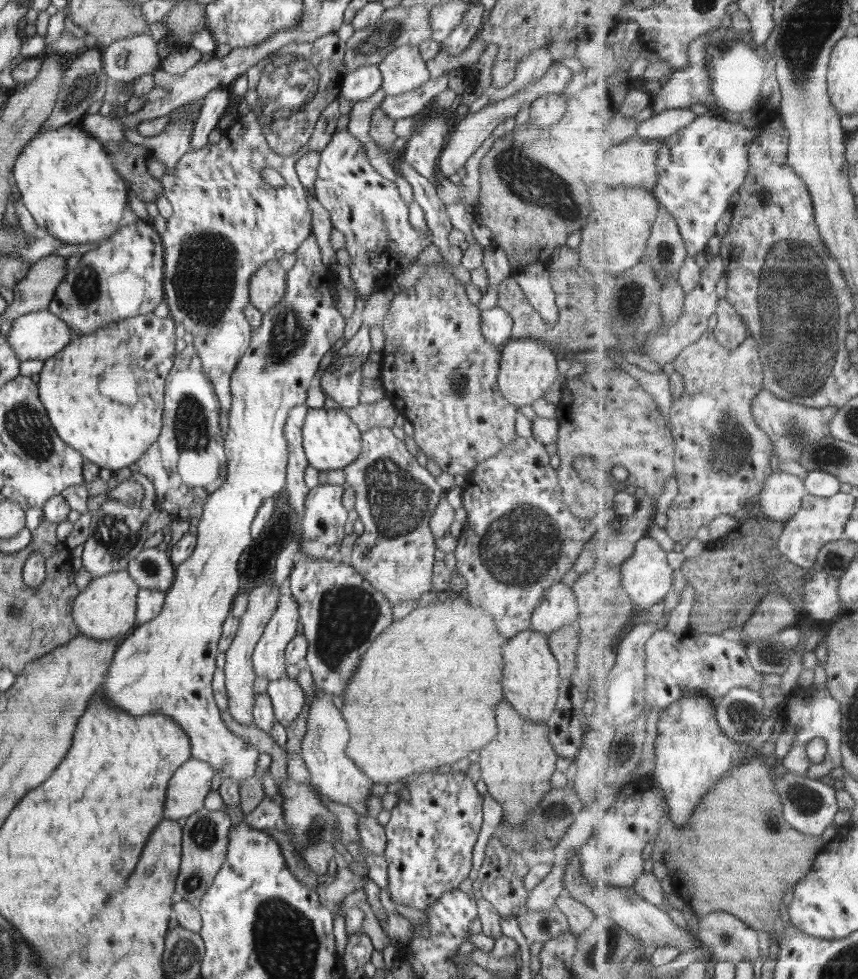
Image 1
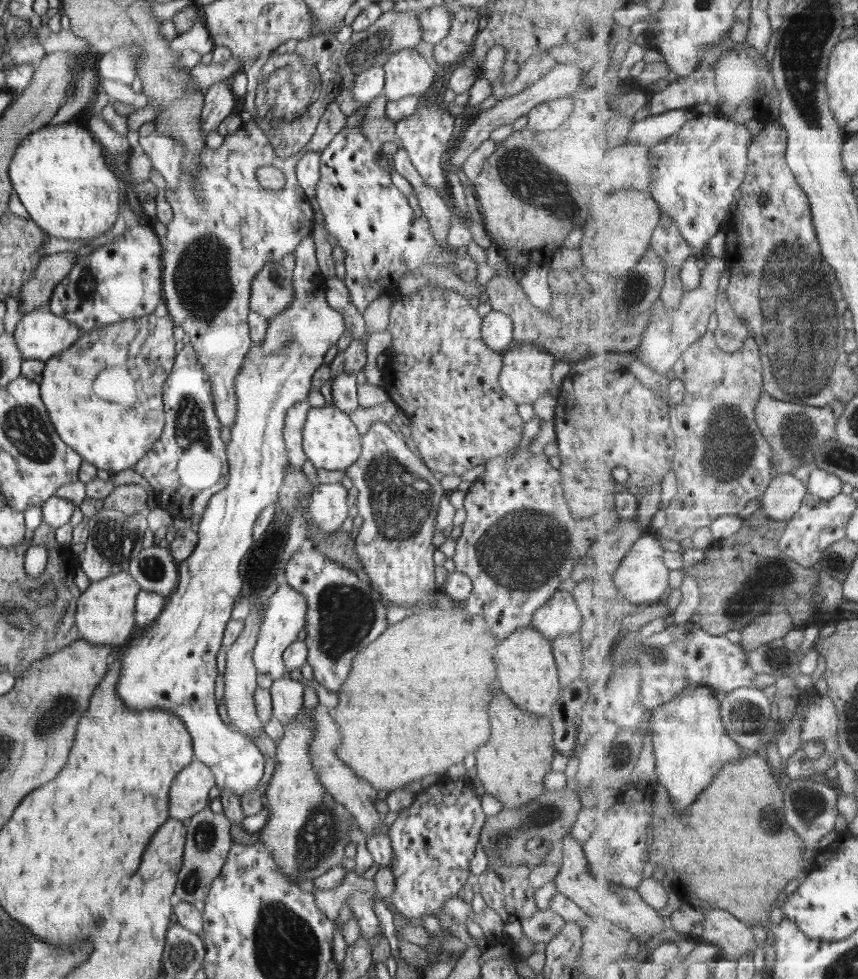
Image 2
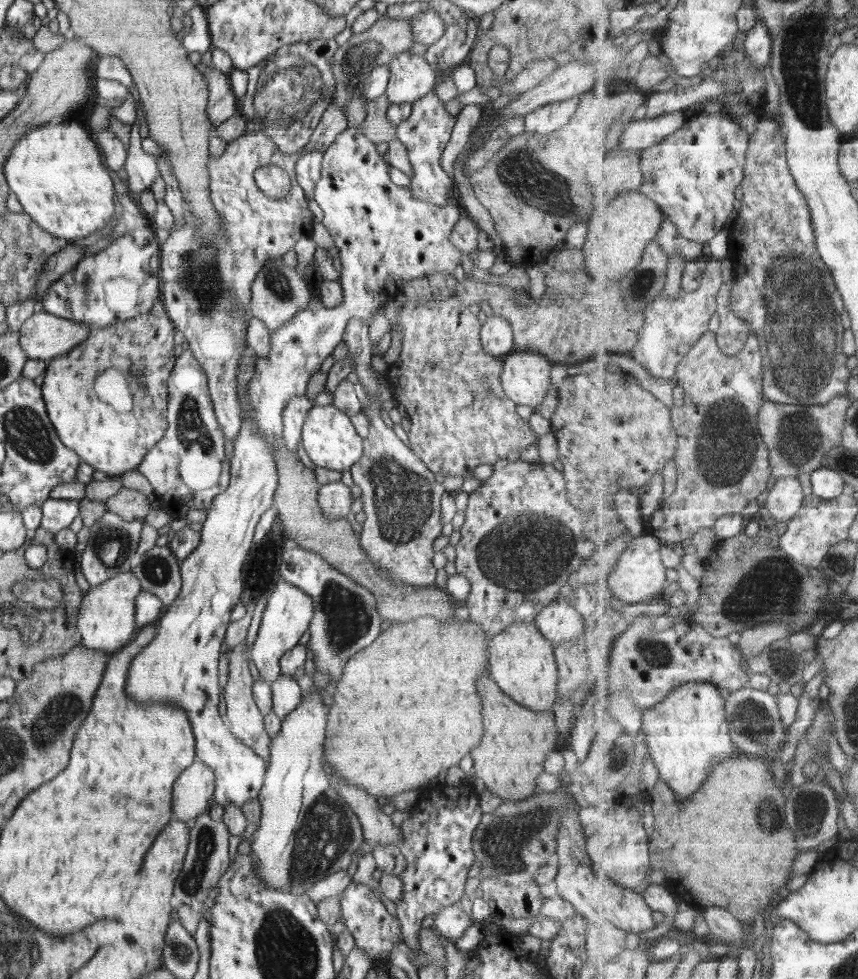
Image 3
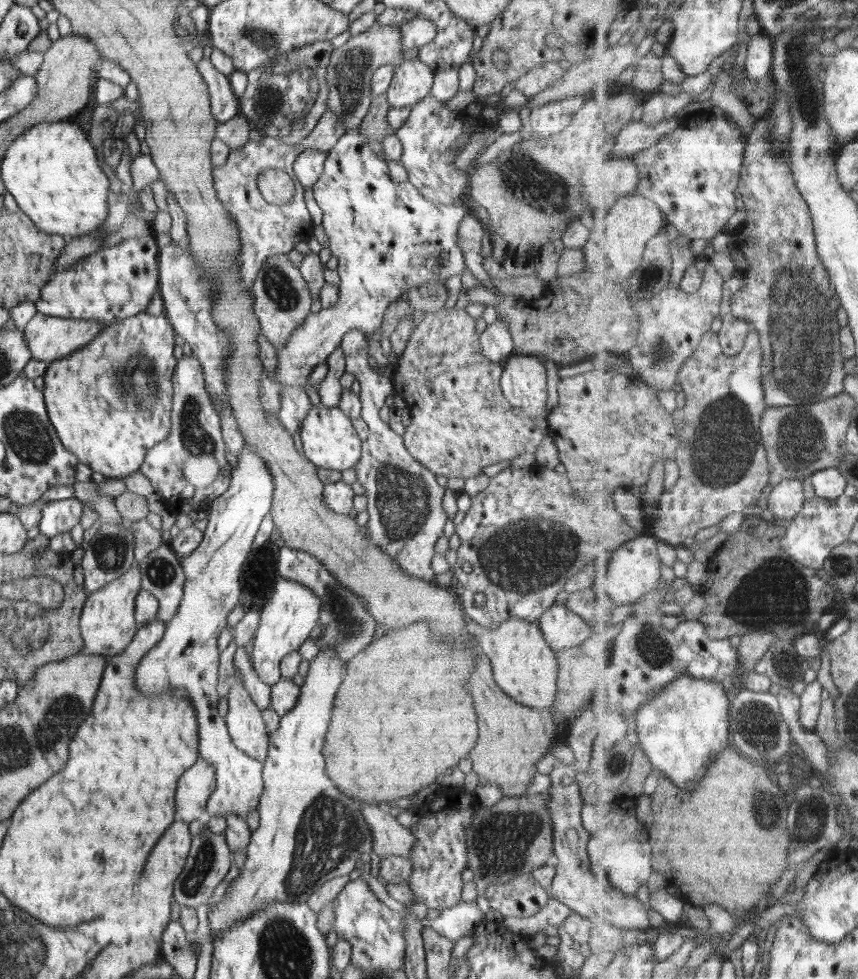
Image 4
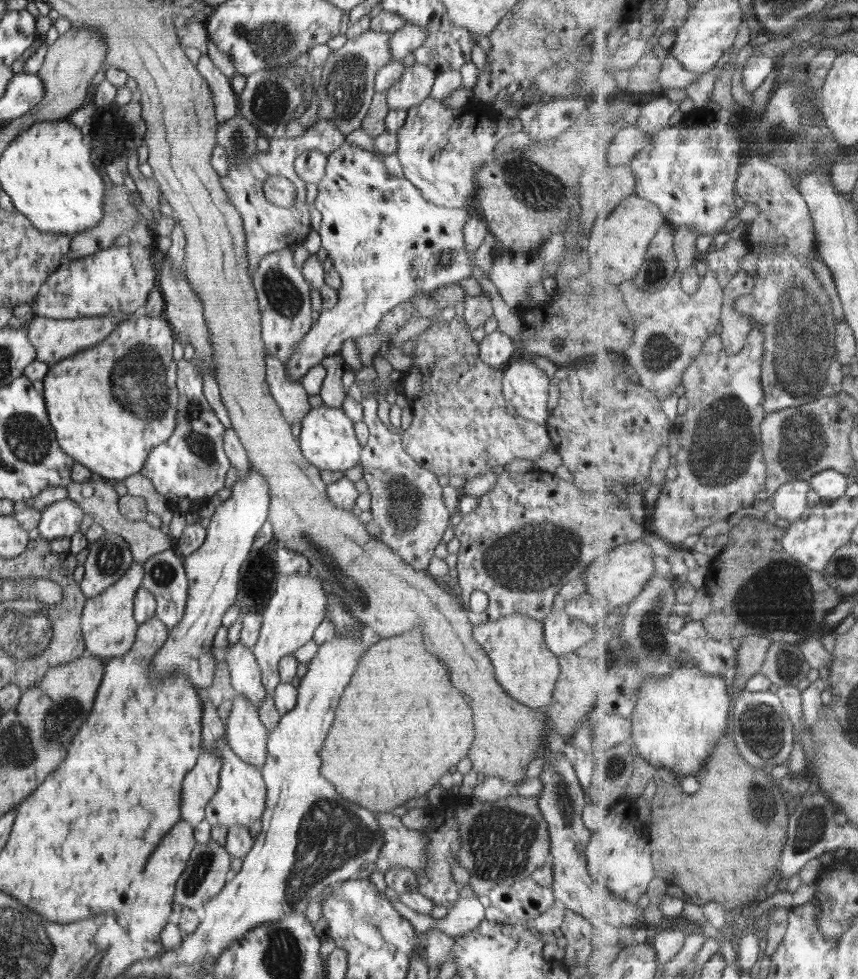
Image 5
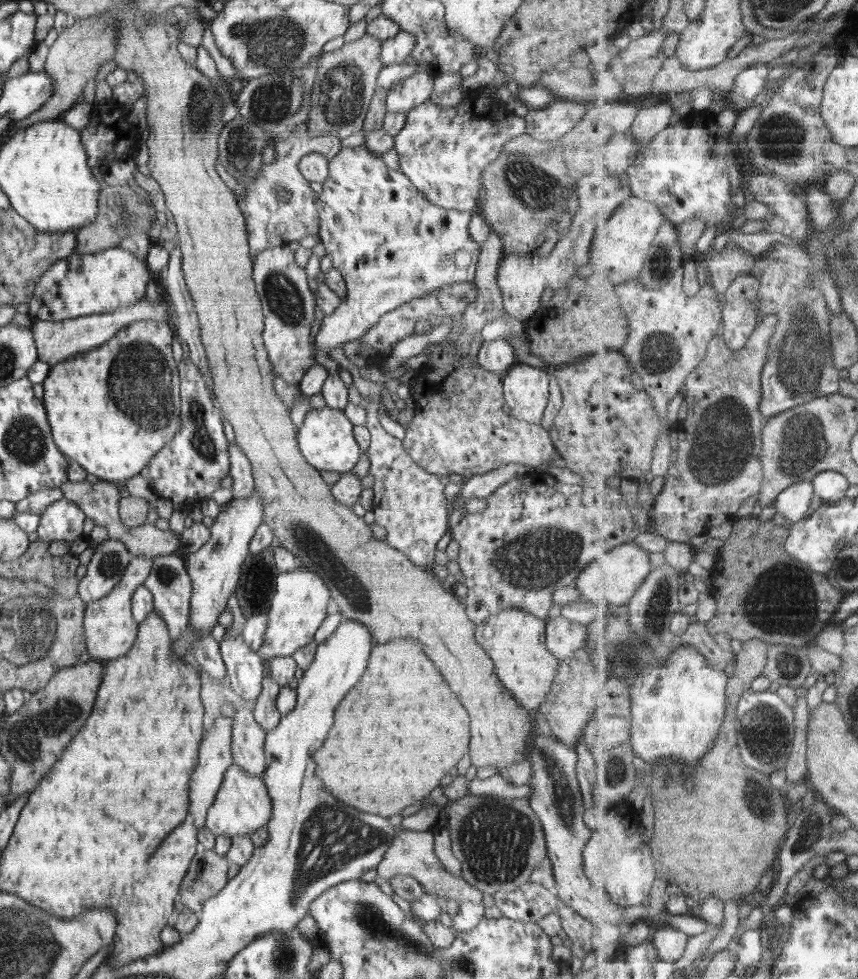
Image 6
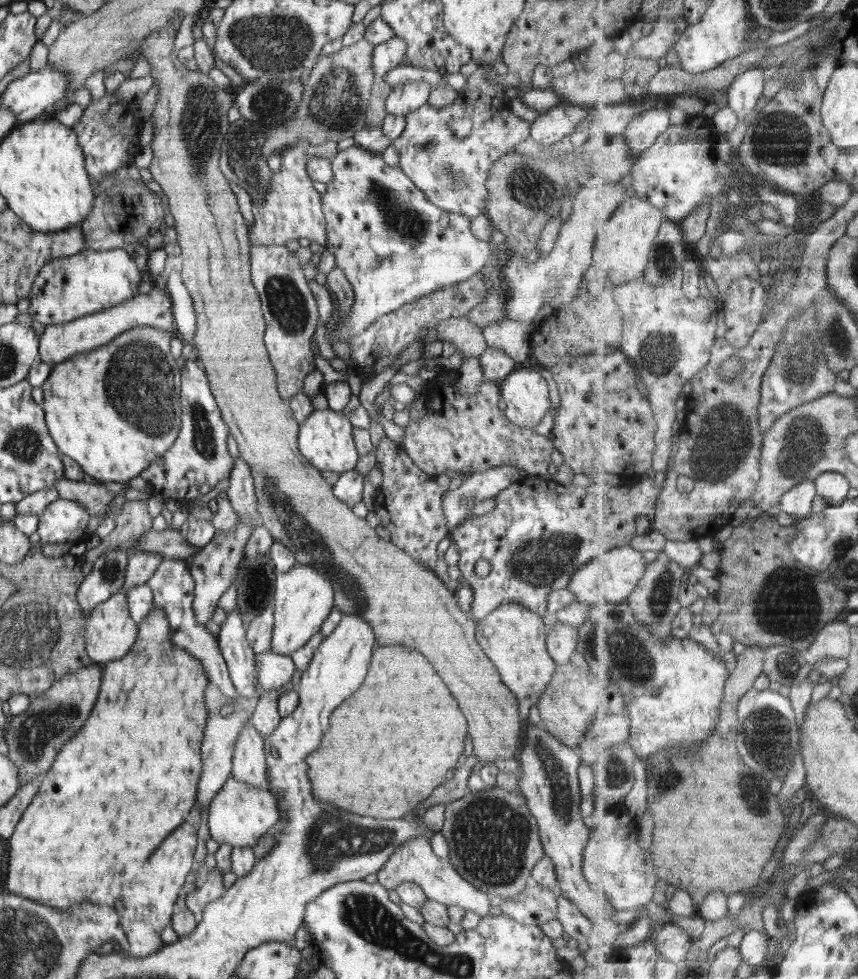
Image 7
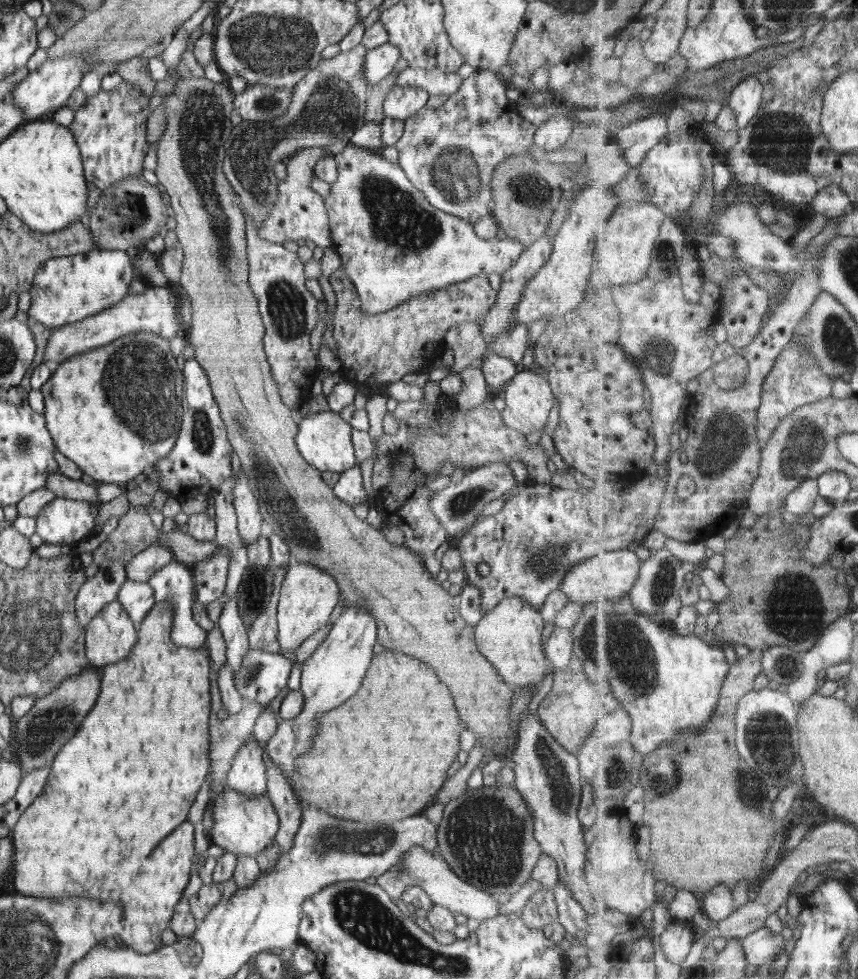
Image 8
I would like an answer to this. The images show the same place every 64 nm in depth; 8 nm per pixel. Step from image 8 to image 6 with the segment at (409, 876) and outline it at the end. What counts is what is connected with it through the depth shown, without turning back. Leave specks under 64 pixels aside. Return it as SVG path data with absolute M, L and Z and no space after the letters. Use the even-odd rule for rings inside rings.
M392 815L387 817L390 825L400 830L392 835L392 843L386 850L382 861L376 866L377 874L390 882L394 875L408 875L416 878L424 892L438 897L454 898L459 903L462 901L472 901L472 903L482 903L483 894L476 890L474 886L465 882L462 878L456 878L444 869L444 865L438 860L434 853L434 834L430 831L412 831L401 826L403 817L401 815Z

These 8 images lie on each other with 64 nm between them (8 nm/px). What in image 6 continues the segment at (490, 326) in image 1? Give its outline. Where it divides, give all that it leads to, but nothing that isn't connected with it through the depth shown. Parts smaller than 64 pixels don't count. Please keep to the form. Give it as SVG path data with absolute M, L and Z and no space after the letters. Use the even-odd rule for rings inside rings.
M504 339L483 341L477 357L484 369L500 376L504 376L510 367L518 363L512 345Z

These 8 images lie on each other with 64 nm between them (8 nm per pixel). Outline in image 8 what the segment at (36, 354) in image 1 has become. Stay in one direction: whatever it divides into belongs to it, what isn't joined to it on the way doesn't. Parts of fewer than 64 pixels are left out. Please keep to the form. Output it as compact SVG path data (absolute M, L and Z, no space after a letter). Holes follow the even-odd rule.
M148 286L144 292L124 296L120 302L98 314L52 330L46 348L44 348L43 361L53 374L59 364L71 356L106 346L124 335L148 331L170 341L178 334L182 334L183 330L182 320L178 314L176 292L166 287Z

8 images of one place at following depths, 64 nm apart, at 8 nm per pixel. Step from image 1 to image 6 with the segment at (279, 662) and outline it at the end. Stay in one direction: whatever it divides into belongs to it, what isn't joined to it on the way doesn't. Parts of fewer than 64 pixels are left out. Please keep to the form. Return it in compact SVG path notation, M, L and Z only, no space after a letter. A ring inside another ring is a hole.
M299 567L292 572L279 573L275 583L275 592L267 609L267 629L257 654L262 662L274 658L292 656L297 650L310 643L316 630L327 617L326 607L331 598L318 574L310 572L305 567ZM263 669L262 690L253 708L254 719L266 732L272 731L280 723L281 715L276 706L280 685Z

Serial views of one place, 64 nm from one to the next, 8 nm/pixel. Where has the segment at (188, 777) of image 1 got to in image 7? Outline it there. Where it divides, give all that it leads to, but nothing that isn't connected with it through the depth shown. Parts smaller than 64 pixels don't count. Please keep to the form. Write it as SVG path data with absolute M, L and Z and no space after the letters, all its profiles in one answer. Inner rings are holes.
M254 702L244 703L236 712L228 717L210 718L207 720L206 730L204 731L204 739L202 739L201 756L202 756L202 773L200 773L200 780L198 780L198 793L196 793L196 800L200 804L200 814L208 808L212 799L217 792L222 789L224 783L229 779L232 772L234 745L238 741L240 729L250 722L252 710L254 710Z

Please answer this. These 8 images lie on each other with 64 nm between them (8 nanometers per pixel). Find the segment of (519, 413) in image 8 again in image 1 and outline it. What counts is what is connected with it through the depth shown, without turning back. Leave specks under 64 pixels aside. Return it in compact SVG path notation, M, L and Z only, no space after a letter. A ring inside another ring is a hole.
M518 338L506 341L500 347L500 370L498 373L498 391L503 398L517 407L532 404L537 399L543 398L544 393L552 388L554 384L564 384L566 376L561 376L558 381L558 362L559 355L548 343L543 343L532 338Z

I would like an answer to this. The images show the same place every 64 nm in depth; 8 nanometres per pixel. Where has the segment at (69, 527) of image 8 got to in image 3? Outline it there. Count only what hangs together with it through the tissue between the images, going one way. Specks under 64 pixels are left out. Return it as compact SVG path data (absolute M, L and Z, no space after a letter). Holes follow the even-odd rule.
M48 498L40 506L42 511L41 527L58 533L58 531L70 527L74 518L80 514L80 501Z

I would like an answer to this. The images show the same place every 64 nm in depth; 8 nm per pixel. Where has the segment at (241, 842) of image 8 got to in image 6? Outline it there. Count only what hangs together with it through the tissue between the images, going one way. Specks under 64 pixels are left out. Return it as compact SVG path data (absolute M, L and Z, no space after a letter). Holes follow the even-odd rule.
M234 762L224 774L214 802L208 808L205 825L215 836L224 834L226 838L232 838L234 835L248 835L252 838L254 831L268 824L268 819L274 811L263 777L246 773L246 770Z

